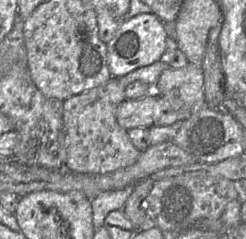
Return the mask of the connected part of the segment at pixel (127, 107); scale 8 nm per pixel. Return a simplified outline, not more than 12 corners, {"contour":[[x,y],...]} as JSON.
{"contour":[[159,95],[124,100],[116,110],[127,131],[154,126]]}

